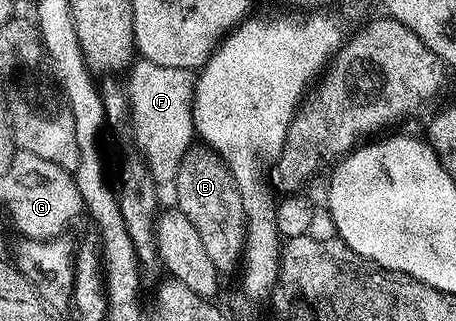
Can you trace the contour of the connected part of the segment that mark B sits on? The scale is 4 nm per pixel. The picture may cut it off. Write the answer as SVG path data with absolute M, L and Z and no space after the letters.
M206 145L192 146L182 161L173 184L177 210L185 213L193 221L193 229L201 237L209 261L219 271L220 276L227 277L230 271L238 272L243 262L243 246L247 240L247 222L245 205L241 193L225 165L225 161Z

